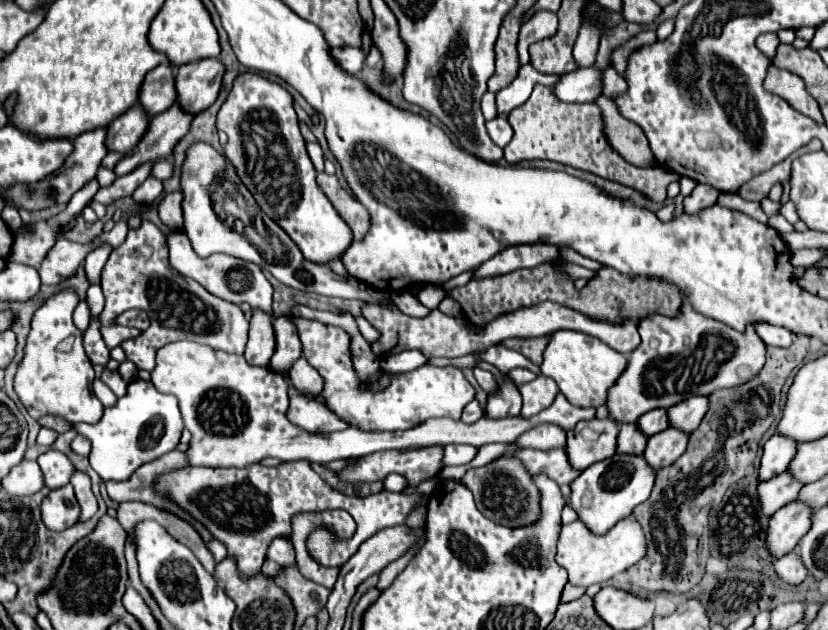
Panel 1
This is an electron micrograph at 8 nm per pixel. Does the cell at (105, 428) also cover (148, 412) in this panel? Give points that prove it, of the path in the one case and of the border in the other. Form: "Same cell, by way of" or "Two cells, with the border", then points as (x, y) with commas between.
Same cell, by way of (117, 424)

